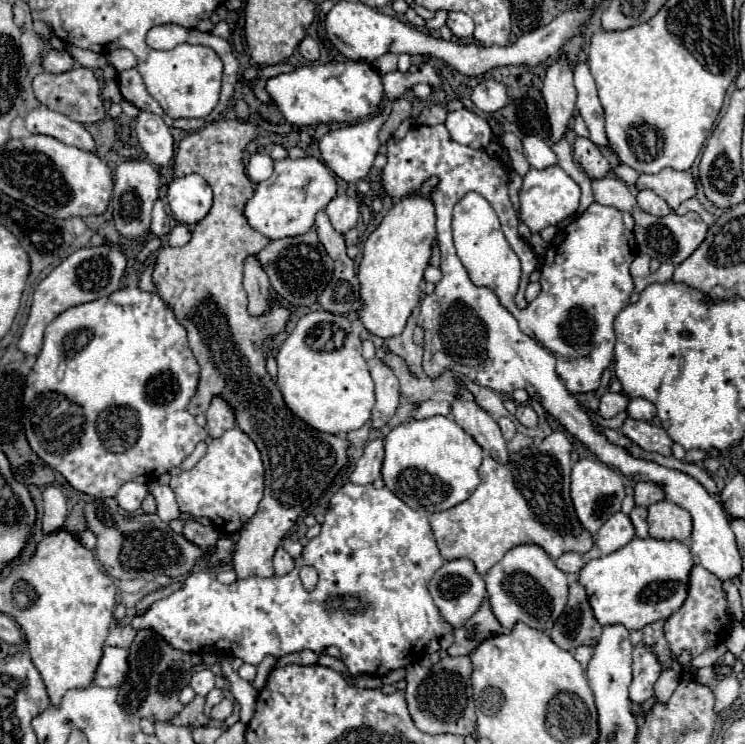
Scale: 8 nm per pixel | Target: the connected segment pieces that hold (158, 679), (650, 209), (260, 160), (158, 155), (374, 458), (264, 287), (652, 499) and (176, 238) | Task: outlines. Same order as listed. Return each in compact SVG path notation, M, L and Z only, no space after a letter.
M140 630L136 634L134 644L130 646L130 676L118 688L118 702L124 712L130 712L138 718L146 720L172 720L182 712L182 704L178 700L180 690L192 678L192 666L200 664L200 656L172 650L156 632Z
M640 190L636 200L638 200L638 206L652 216L668 216L672 212L672 208L658 194L654 194L650 190Z
M260 152L252 154L246 166L250 180L256 184L260 184L262 180L268 180L272 176L272 170L274 170L274 160L268 154L260 154Z
M140 112L136 116L136 132L138 132L138 142L152 164L166 166L172 160L174 140L171 130L158 114Z
M374 438L366 444L362 458L354 464L354 470L350 474L350 482L354 484L370 484L380 478L384 462L384 440Z
M250 254L244 260L244 290L248 292L248 312L254 316L262 314L268 308L270 282L262 264L258 264L256 254Z
M636 482L634 486L634 500L640 506L650 506L664 500L664 488L654 482Z
M178 224L178 226L174 226L172 230L170 230L170 234L168 234L168 244L170 246L184 246L184 244L188 244L190 242L190 228L188 226L184 226L184 224Z

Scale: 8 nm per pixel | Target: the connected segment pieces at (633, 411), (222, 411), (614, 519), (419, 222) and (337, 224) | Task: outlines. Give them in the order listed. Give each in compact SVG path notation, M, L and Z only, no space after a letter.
M634 398L628 404L628 416L636 420L652 420L656 416L656 408L646 398Z
M214 398L210 408L208 408L208 422L206 422L206 432L214 438L220 438L226 430L236 428L234 422L234 414L230 410L230 406L222 400L222 398Z
M616 512L598 530L596 546L600 548L602 554L612 554L612 552L624 548L632 538L634 538L632 520L624 512Z
M430 176L416 192L394 200L394 206L364 242L362 262L358 266L360 296L364 300L360 318L368 332L380 338L400 334L408 316L420 302L420 284L432 256L432 242L436 240L436 214L432 204L436 186L438 178Z
M346 194L332 198L330 204L326 206L326 214L328 214L332 226L342 234L346 234L350 228L354 228L358 218L360 218L358 202L352 196L346 196Z

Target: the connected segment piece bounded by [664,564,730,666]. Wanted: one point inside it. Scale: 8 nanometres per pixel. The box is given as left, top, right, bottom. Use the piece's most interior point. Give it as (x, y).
(689, 631)

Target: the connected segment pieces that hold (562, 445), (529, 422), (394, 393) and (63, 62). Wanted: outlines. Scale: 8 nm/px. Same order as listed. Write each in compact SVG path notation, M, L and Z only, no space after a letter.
M556 430L540 444L514 452L508 464L498 464L486 454L480 466L482 482L474 494L466 502L430 516L442 558L468 558L476 564L476 570L486 576L486 572L518 544L538 544L552 558L568 552L590 552L594 548L594 536L578 524L570 500L570 452L570 440L564 432Z
M518 406L516 418L526 426L526 428L536 428L538 426L538 416L530 406Z
M374 360L370 374L376 384L376 404L372 410L372 428L378 430L396 412L398 400L400 400L400 390L398 390L398 378L394 376L392 368L386 362Z
M48 50L48 54L42 60L42 66L48 72L68 72L74 68L74 58L66 50Z

